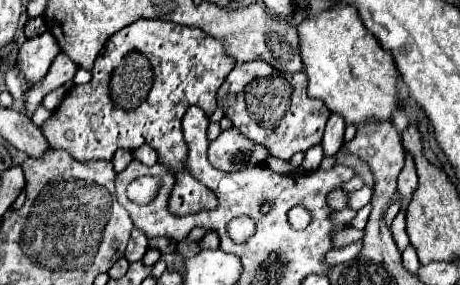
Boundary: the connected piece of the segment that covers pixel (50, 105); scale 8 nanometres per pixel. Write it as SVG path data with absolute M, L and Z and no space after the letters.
M58 88L58 90L54 90L54 92L50 92L46 98L44 98L44 106L52 112L52 110L56 110L58 108L58 104L62 102L62 98L64 98L64 94L66 94L66 88Z

